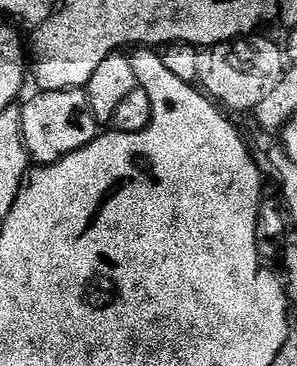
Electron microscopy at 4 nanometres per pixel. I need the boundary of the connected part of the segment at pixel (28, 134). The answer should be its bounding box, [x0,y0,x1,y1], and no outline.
[20,88,99,165]

